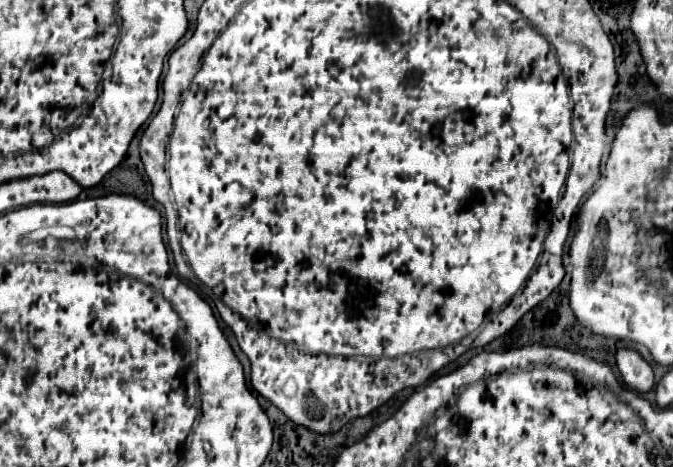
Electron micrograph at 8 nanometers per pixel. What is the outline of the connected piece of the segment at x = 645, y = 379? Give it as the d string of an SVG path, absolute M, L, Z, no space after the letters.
M621 348L617 350L617 368L625 384L637 392L647 392L653 386L653 368L643 356L635 350Z

